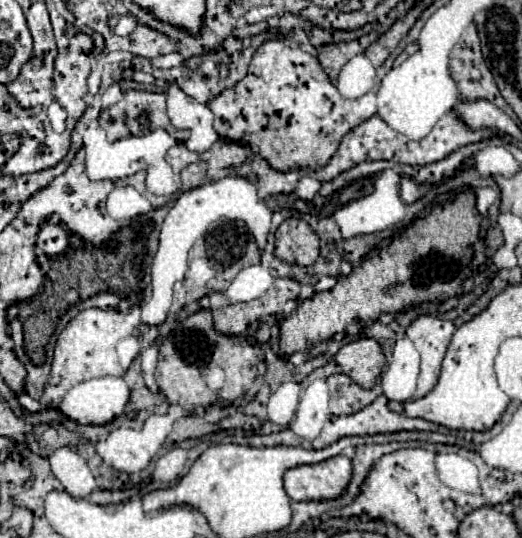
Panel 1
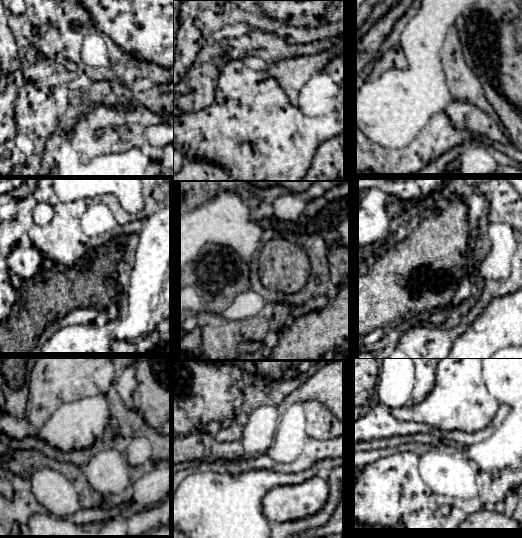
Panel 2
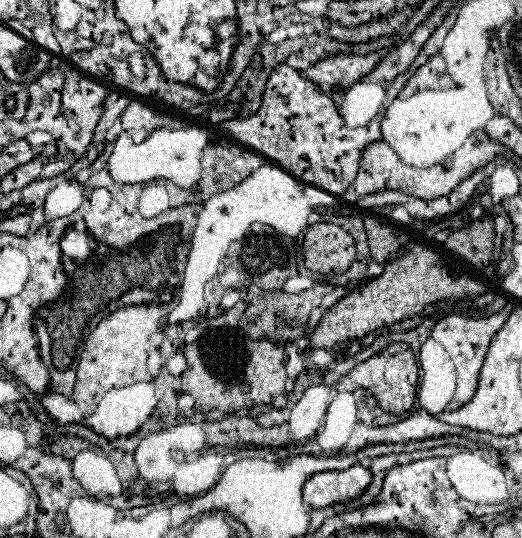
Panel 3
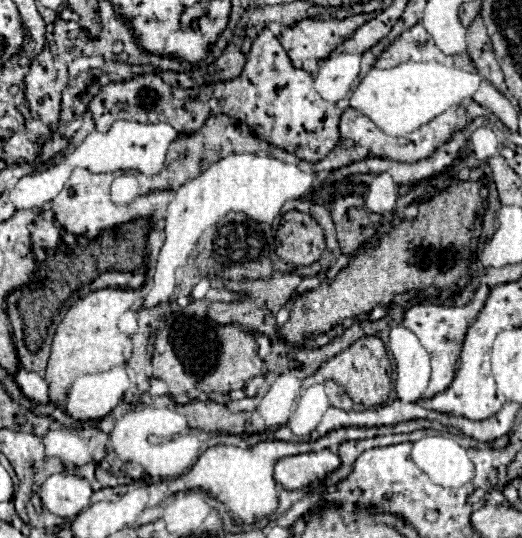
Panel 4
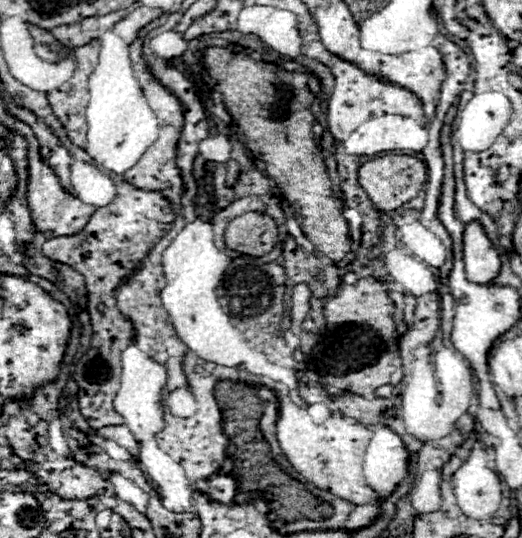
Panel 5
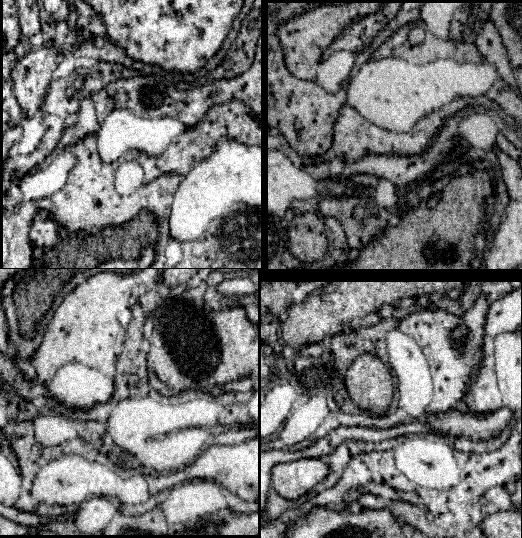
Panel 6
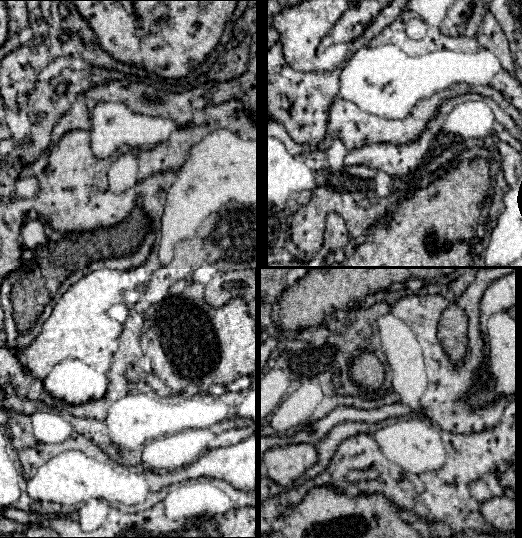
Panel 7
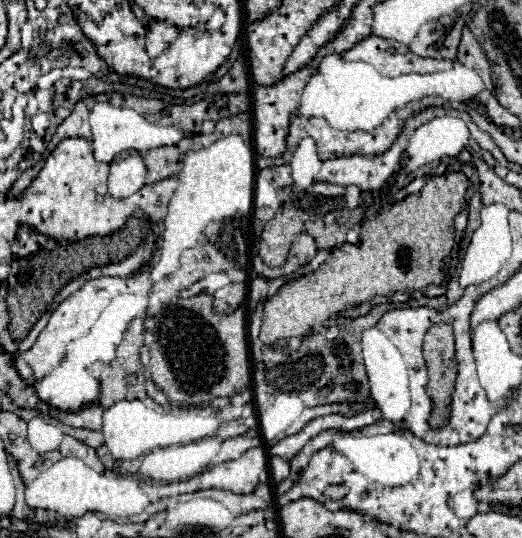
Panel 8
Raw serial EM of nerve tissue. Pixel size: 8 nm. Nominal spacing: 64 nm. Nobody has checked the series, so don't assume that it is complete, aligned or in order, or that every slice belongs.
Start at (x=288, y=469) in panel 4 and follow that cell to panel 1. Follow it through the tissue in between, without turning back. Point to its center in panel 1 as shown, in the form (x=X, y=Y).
(x=323, y=482)

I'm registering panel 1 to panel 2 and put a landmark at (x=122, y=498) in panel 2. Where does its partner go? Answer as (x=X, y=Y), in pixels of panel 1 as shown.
(x=139, y=474)

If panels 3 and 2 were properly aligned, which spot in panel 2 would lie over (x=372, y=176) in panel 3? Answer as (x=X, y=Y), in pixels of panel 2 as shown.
(x=325, y=166)

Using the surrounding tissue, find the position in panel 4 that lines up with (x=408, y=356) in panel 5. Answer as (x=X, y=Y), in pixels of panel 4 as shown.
(x=194, y=406)

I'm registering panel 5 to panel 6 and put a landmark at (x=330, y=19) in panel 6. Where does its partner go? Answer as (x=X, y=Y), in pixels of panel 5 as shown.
(x=34, y=188)

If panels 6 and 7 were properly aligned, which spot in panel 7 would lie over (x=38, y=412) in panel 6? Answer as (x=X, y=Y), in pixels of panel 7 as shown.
(x=36, y=413)

